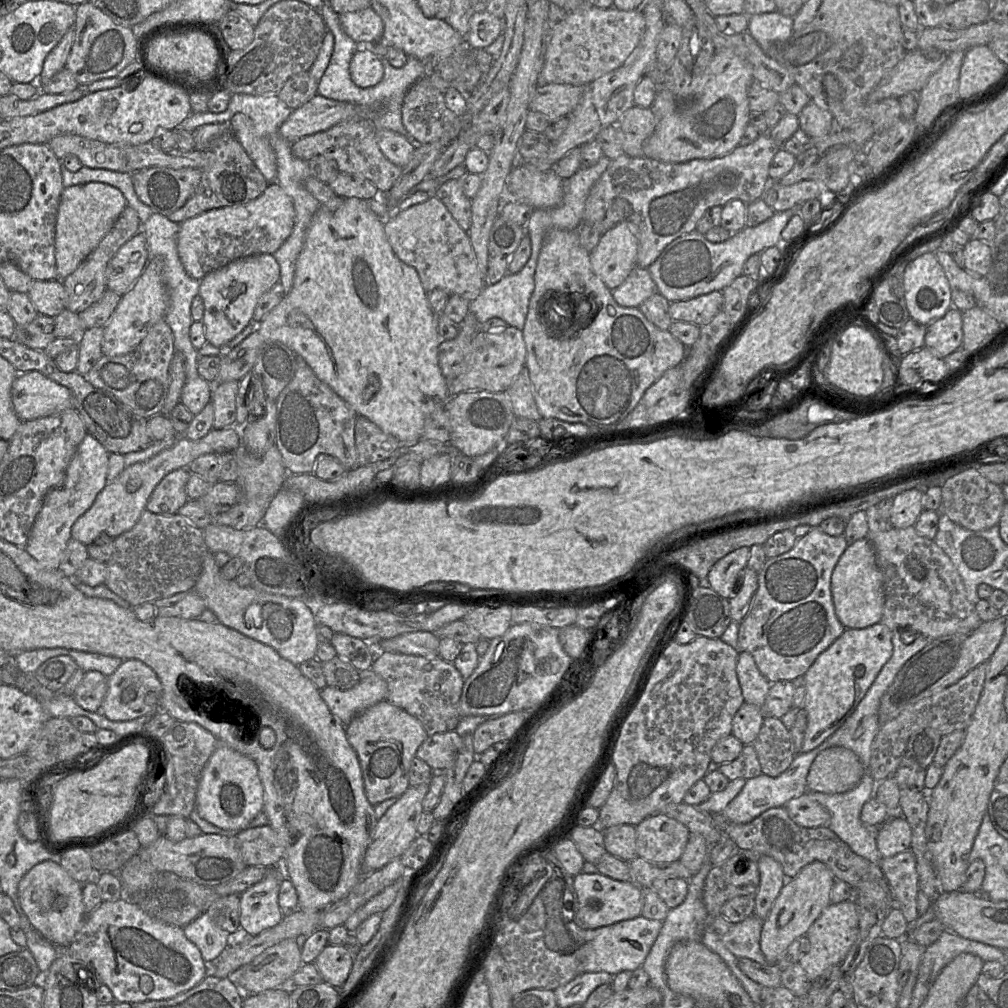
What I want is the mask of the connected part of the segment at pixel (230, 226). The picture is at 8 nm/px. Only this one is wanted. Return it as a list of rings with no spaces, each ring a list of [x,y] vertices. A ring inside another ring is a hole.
[[[276,182],[255,200],[243,205],[214,208],[180,224],[177,249],[187,274],[197,280],[232,261],[258,254],[273,254],[291,234],[295,224],[292,199]]]

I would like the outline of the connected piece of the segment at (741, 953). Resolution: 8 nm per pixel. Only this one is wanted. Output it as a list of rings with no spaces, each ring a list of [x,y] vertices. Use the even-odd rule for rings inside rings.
[[[751,914],[743,921],[731,924],[730,930],[720,939],[738,959],[747,958],[758,964],[767,964],[759,944],[762,925],[763,920]]]

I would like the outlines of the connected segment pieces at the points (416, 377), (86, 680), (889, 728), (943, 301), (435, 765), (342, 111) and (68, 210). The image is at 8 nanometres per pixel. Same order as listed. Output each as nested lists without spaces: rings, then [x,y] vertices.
[[[344,198],[343,203],[336,209],[323,208],[319,205],[307,229],[303,248],[296,260],[292,289],[262,321],[257,323],[256,330],[251,335],[235,348],[224,349],[217,381],[220,384],[228,381],[240,381],[252,370],[264,344],[280,342],[302,357],[318,379],[339,395],[355,411],[357,416],[367,418],[401,443],[416,443],[422,438],[427,416],[436,407],[444,406],[451,398],[448,391],[448,381],[441,372],[438,360],[441,338],[438,334],[437,316],[429,305],[428,293],[423,289],[416,270],[400,261],[394,254],[384,233],[384,222],[370,209],[370,200],[375,199]]]
[[[98,671],[85,672],[73,696],[76,703],[86,711],[98,712],[108,690],[107,678]]]
[[[988,662],[981,663],[955,684],[908,706],[896,718],[880,726],[871,746],[870,758],[870,775],[876,783],[894,774],[905,754],[910,737],[917,732],[925,728],[932,728],[943,737],[956,730],[966,730],[980,699],[987,668]]]
[[[925,253],[906,266],[903,273],[903,287],[910,319],[923,326],[942,318],[953,307],[952,289],[935,253]]]
[[[456,731],[436,733],[428,736],[420,745],[416,756],[434,772],[444,772],[453,765],[462,743],[463,740]]]
[[[319,94],[303,106],[292,110],[279,128],[280,135],[291,144],[303,137],[330,129],[346,121],[374,121],[385,114],[384,104],[356,105],[331,100]]]
[[[89,182],[64,188],[55,226],[55,262],[59,280],[64,280],[92,253],[127,205],[122,192],[109,184]]]

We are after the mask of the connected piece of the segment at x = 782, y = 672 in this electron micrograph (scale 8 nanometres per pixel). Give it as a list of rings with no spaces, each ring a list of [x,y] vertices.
[[[820,527],[812,530],[788,552],[767,558],[758,572],[758,588],[747,616],[739,624],[738,650],[750,653],[761,674],[770,682],[793,681],[804,676],[820,653],[826,650],[846,630],[835,613],[831,592],[831,577],[841,555],[848,547],[842,536],[830,536]]]

